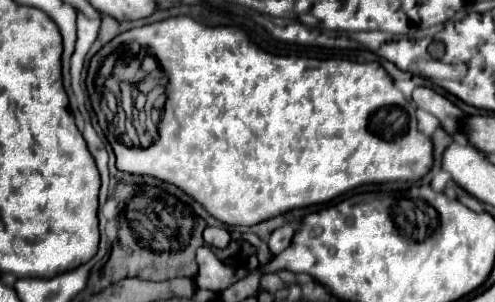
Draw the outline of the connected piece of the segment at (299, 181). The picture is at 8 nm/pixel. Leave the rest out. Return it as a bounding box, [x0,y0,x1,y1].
[97,16,433,226]

